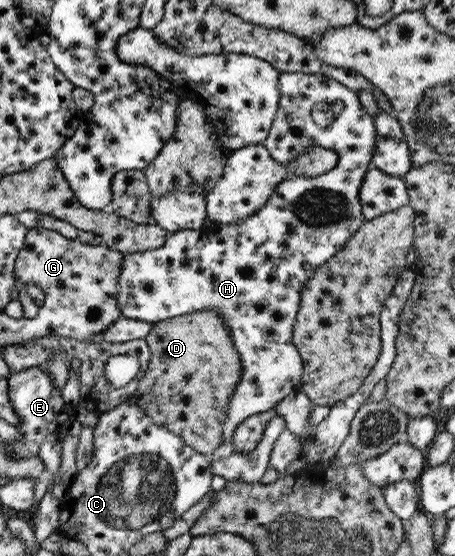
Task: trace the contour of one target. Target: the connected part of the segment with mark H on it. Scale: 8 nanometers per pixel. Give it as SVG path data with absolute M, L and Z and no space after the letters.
M280 72L278 76L278 85L280 91L280 102L278 113L274 118L271 129L269 130L266 140L263 145L267 148L268 152L272 155L272 158L280 164L289 164L293 158L296 158L299 154L303 154L308 151L308 148L314 146L320 146L329 151L331 155L331 163L327 168L327 171L320 176L290 176L286 180L282 180L276 190L268 197L266 204L258 212L252 213L245 219L239 220L238 222L222 225L215 228L215 236L210 236L210 229L208 227L200 228L198 230L180 229L179 231L169 233L166 237L165 243L160 245L160 248L148 249L144 252L135 253L123 253L123 259L121 260L121 271L117 280L117 305L122 313L122 317L126 319L140 320L148 323L160 323L162 320L170 320L176 318L176 316L190 314L190 312L199 311L200 309L214 309L218 311L224 325L228 327L231 332L234 346L239 352L242 361L242 372L239 383L237 384L234 394L231 396L230 404L228 408L227 419L223 426L223 443L215 450L210 456L208 456L211 462L211 472L216 476L222 476L228 481L235 482L236 480L244 481L245 483L258 483L266 468L269 466L270 455L274 448L274 443L279 439L282 431L286 430L285 420L275 413L265 426L262 440L258 443L258 446L253 450L252 453L238 453L235 452L233 447L233 436L234 431L238 428L239 424L242 424L243 420L246 420L249 416L254 414L260 414L263 412L273 411L273 408L282 402L288 394L294 392L298 388L298 384L303 373L303 360L299 353L298 347L292 342L293 339L293 328L296 323L296 316L299 308L301 307L301 296L302 289L306 284L306 281L313 275L316 274L318 266L322 266L326 260L332 258L340 249L344 248L344 245L354 236L354 233L364 224L365 216L362 212L361 202L359 199L360 186L364 182L364 176L368 172L367 168L372 166L372 157L374 147L376 146L377 130L373 118L368 115L366 108L360 103L357 92L353 91L346 86L342 86L340 82L328 78L325 74L308 76L306 74L292 73L292 72Z

